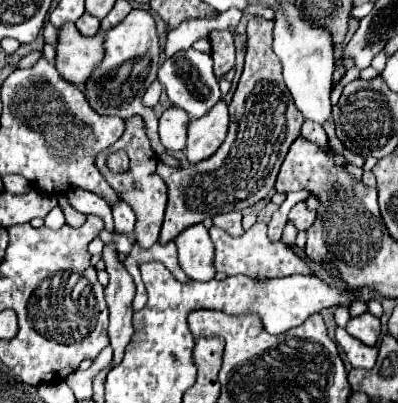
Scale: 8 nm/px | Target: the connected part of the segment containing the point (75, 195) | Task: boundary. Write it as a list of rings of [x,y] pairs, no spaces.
[[[70,189],[67,194],[70,204],[76,210],[83,214],[89,214],[90,212],[98,215],[104,220],[105,230],[113,232],[114,221],[111,208],[104,199],[97,196],[99,195],[82,189]]]

